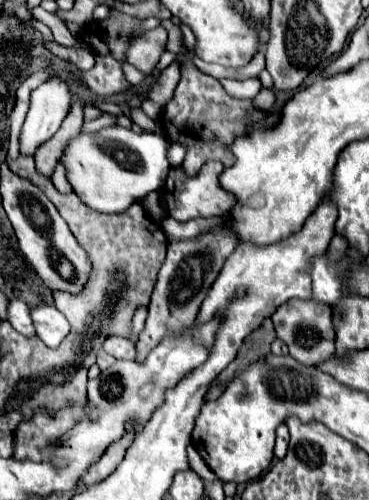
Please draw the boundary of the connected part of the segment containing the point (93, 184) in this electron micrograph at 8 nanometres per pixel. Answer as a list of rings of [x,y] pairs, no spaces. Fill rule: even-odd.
[[[104,127],[100,133],[78,135],[72,139],[62,157],[68,179],[74,193],[80,195],[82,203],[100,213],[120,213],[132,203],[146,197],[150,191],[164,187],[164,179],[170,173],[166,161],[166,139],[162,135],[134,133],[122,127]]]

